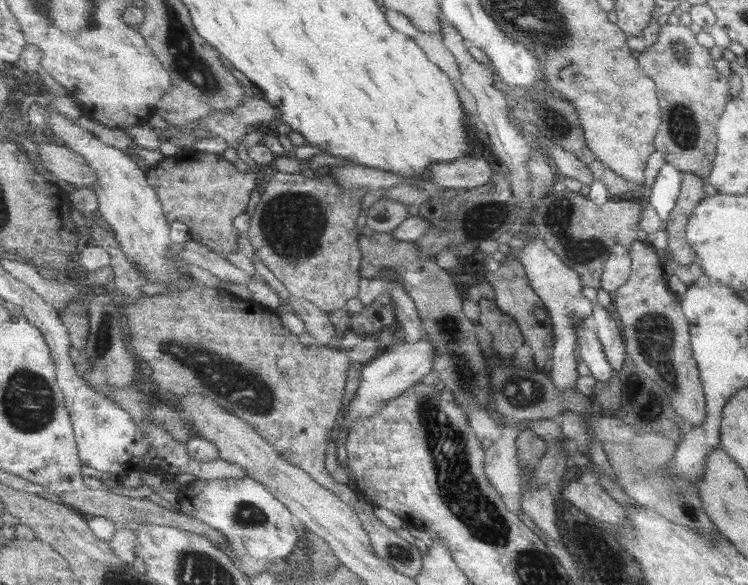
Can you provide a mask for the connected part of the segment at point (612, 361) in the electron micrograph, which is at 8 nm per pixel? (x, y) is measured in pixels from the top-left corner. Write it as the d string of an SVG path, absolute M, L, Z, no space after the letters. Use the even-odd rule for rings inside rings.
M594 302L591 318L596 322L596 332L610 367L614 371L620 371L624 362L629 359L620 322L616 318L612 319L606 308L597 302Z

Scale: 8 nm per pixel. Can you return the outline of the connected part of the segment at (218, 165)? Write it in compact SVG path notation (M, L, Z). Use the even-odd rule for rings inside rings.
M191 148L182 150L174 156L165 157L156 166L150 167L147 175L150 184L154 185L165 204L166 216L169 217L170 224L174 221L184 222L190 228L191 235L199 237L203 244L225 257L230 252L238 252L238 238L241 230L235 225L235 218L245 213L250 206L252 194L259 185L256 172L240 172L238 166L227 160L223 154L204 153Z

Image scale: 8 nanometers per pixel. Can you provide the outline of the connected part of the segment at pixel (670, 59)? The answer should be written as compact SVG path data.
M662 24L658 31L658 39L648 50L640 52L637 58L641 69L655 82L657 100L660 100L661 125L654 137L654 148L660 151L665 162L671 164L682 173L691 172L707 179L713 169L716 156L716 127L725 106L732 100L729 91L729 79L714 66L714 59L709 50L698 44L694 32L689 27Z

